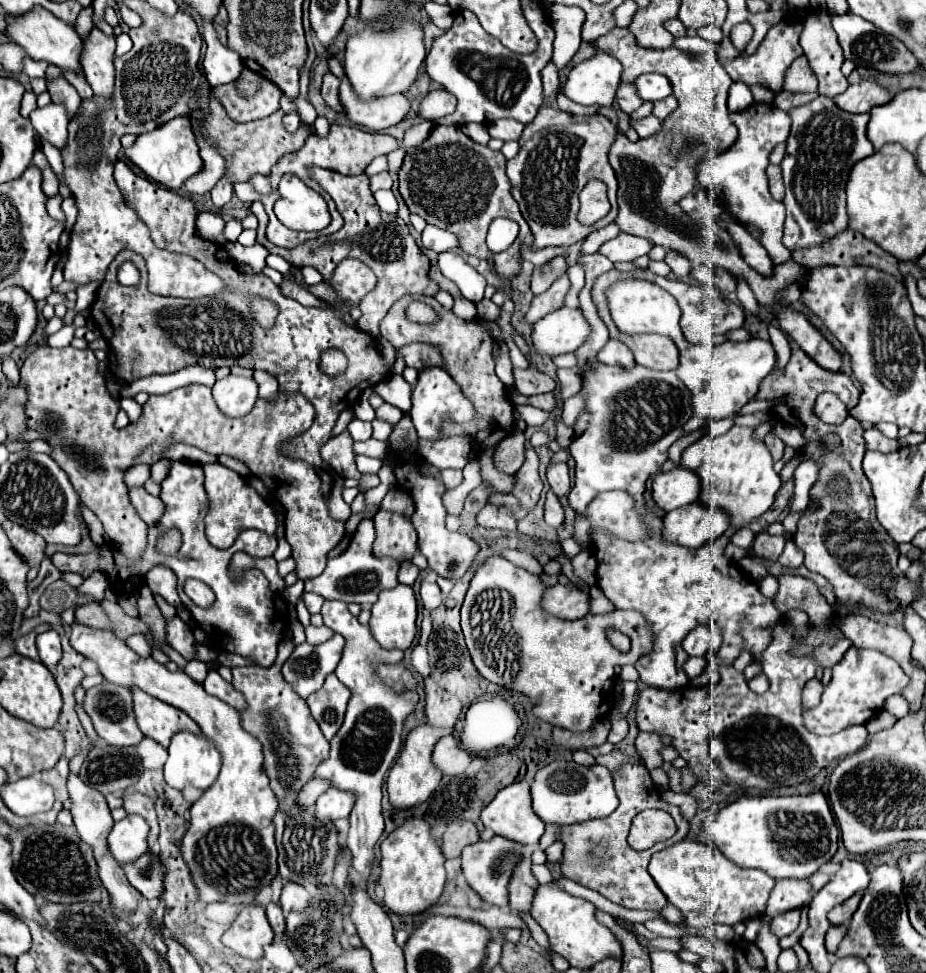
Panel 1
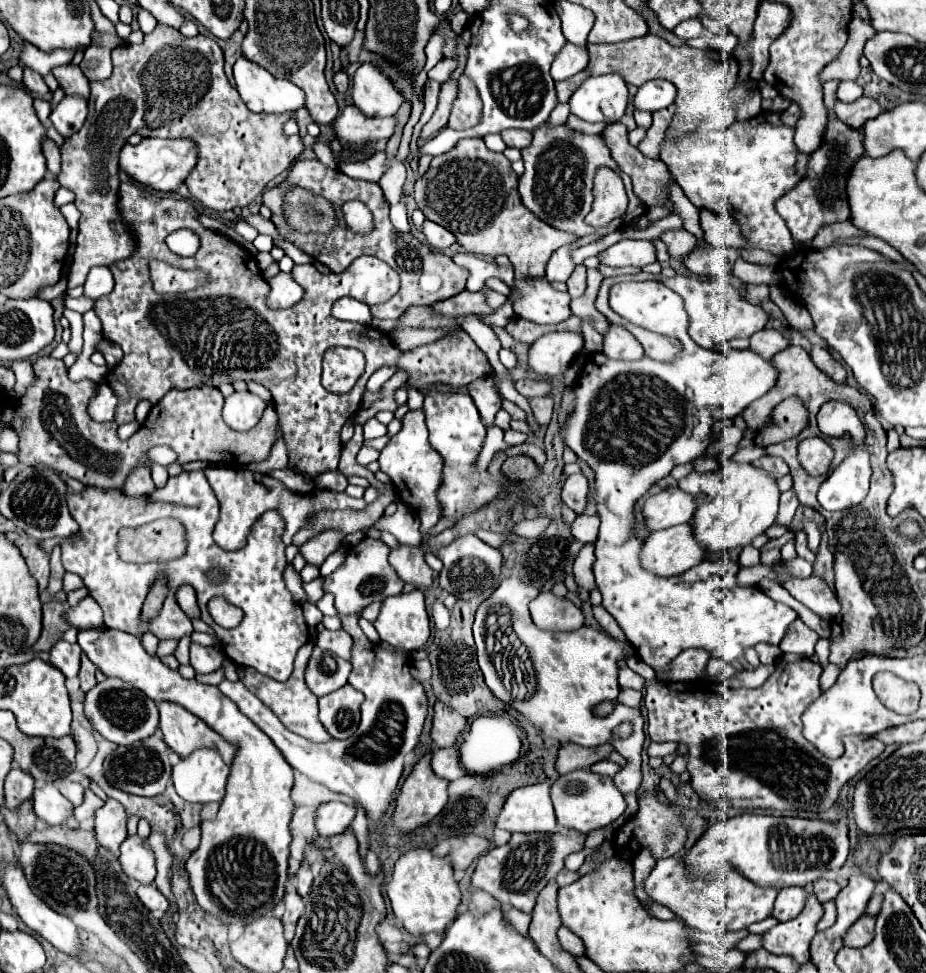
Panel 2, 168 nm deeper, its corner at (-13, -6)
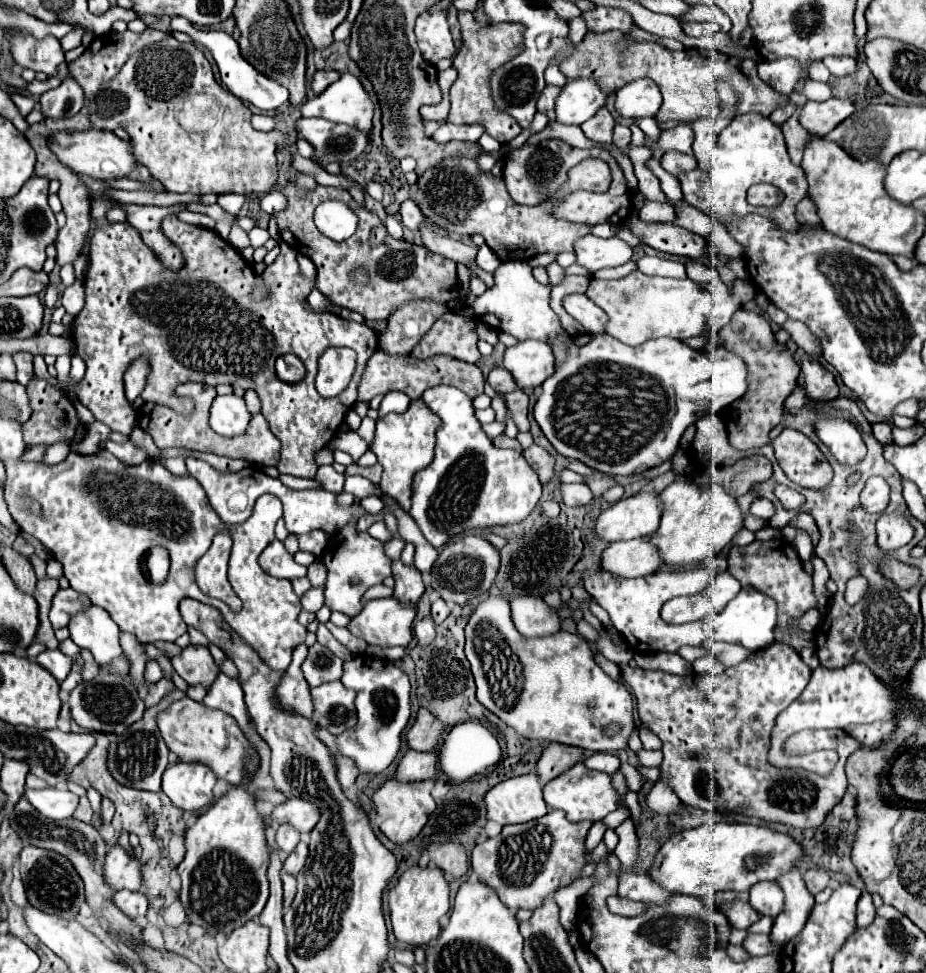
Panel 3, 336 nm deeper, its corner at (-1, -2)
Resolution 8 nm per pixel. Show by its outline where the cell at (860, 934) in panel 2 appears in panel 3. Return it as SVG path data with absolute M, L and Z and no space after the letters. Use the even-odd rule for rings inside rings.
M863 892L857 902L857 928L865 928L875 918L875 906L869 892Z

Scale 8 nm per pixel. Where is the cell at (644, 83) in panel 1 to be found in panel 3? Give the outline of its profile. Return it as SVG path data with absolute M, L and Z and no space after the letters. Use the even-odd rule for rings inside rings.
M645 78L625 84L615 92L615 110L623 118L633 118L633 120L643 116L655 118L659 106L661 106L659 88Z

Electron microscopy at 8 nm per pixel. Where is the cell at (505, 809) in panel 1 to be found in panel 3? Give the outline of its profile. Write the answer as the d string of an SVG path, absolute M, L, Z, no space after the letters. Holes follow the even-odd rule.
M535 774L515 776L515 778L503 780L497 786L493 786L485 794L485 808L487 808L487 822L499 824L501 831L505 824L521 824L521 822L529 822L529 820L535 820L535 818L547 814L547 806L543 802L543 794L541 794L541 784Z

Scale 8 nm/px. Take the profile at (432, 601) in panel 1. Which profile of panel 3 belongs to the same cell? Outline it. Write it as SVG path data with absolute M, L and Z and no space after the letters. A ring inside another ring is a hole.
M423 618L415 624L415 638L419 646L429 646L435 638L435 624L431 618Z

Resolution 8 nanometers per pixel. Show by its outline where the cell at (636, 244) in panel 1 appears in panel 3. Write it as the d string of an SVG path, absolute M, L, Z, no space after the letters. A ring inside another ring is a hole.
M593 234L577 238L573 244L573 252L577 256L577 264L587 268L591 274L601 268L621 266L633 254L633 250L617 236L605 240L605 238L593 236Z

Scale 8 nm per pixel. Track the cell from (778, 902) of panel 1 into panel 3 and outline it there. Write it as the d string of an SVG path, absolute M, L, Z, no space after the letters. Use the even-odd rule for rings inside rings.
M761 882L749 890L749 904L765 916L777 916L783 908L783 890L777 882Z

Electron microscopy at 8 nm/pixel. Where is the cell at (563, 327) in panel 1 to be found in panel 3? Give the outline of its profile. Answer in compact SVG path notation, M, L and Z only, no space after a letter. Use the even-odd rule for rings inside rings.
M525 340L505 350L503 366L511 372L517 388L527 390L541 386L553 374L555 358L551 346L537 340Z

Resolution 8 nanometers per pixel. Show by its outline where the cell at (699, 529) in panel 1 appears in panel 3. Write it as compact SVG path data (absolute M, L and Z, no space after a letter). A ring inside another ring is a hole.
M647 538L609 544L601 552L601 568L619 578L641 578L661 568L659 552L651 548Z

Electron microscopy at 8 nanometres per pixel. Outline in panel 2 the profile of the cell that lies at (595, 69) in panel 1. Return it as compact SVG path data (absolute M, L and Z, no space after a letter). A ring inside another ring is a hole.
M589 76L571 96L571 114L587 122L617 122L627 108L629 88L623 76Z

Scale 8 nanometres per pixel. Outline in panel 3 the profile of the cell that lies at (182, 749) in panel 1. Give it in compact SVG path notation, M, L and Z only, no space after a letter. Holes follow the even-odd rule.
M179 762L163 774L163 792L169 800L187 812L207 808L213 802L215 774L199 762Z

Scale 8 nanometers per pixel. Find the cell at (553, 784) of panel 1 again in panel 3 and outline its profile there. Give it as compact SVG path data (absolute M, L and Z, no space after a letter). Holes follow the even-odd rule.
M577 762L573 768L569 768L567 772L559 774L555 780L545 784L543 798L551 808L563 810L567 814L567 820L571 820L571 822L581 822L581 820L599 822L609 812L613 812L619 804L619 796L611 784L611 776L605 772L589 770L583 762Z

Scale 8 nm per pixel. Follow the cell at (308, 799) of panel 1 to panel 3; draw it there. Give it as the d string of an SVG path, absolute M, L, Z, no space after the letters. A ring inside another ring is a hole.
M285 824L277 828L277 846L279 846L279 850L289 854L291 850L295 850L297 842L299 842L299 832L295 832L293 828L287 828Z

